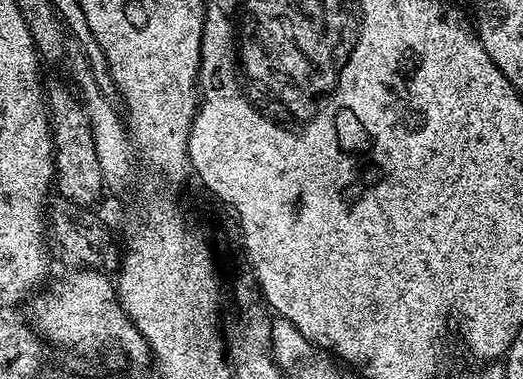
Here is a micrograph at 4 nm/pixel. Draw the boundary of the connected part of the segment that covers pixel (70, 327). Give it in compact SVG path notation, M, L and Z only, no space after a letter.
M78 269L69 273L73 274L67 275L50 294L38 293L28 303L28 321L42 339L50 347L62 346L63 349L74 350L77 354L89 354L92 350L103 349L104 346L114 346L133 362L148 359L149 345L121 307L114 279L100 270Z

